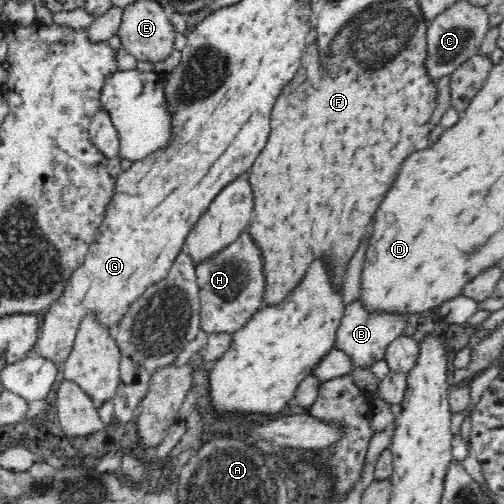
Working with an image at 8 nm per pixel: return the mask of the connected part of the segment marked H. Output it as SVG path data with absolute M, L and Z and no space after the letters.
M246 227L232 244L197 264L195 273L199 286L201 329L208 334L234 334L243 328L253 314L264 306L264 259L262 251Z

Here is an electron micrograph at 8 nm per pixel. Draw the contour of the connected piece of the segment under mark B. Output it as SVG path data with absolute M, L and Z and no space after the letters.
M360 300L352 302L345 307L344 316L340 320L338 330L336 330L336 344L334 348L342 349L350 355L352 359L352 370L370 368L378 360L385 358L387 346L396 338L399 338L406 329L408 316L404 314L390 314L390 312L370 313L366 307L362 306Z

